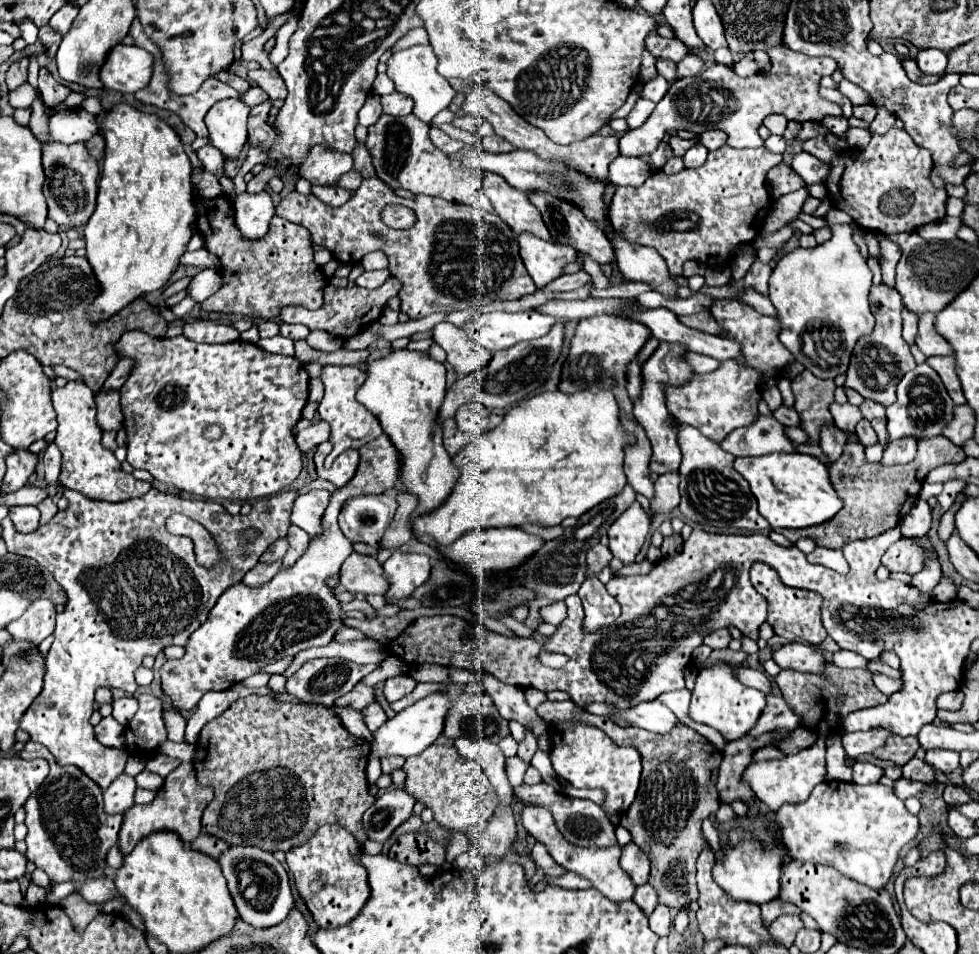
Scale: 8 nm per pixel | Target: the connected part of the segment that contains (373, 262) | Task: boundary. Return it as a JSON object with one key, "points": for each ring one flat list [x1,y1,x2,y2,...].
{"points":[[370,252,368,256,362,258,362,266,366,270,378,270,378,268,388,268,388,260,382,252]]}

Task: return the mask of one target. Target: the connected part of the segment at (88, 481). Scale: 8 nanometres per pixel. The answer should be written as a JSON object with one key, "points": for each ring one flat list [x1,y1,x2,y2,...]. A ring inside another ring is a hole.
{"points":[[70,380,62,388,52,390,52,406,58,414,58,436,54,444,62,452,62,472,60,472,60,484,78,490,88,498,108,500,108,502,122,502,136,496,146,494,152,486,148,482,136,480,132,474,126,474,120,468,120,462,114,458,110,450,102,446,102,430,98,428,94,416,96,416,96,404,94,404,94,392,82,382,82,380],[124,480,124,488,118,488,118,482]]}

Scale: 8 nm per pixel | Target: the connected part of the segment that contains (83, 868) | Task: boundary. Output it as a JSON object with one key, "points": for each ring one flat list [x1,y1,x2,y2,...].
{"points":[[30,740,20,752,20,758,44,758,50,762,48,778,24,802,28,826,26,858,42,868,52,882,82,882,104,876,106,852,118,842,122,816,104,812,100,786,96,786,96,782,92,782,92,778,88,778,82,770,76,770,76,766,60,766,46,746]]}

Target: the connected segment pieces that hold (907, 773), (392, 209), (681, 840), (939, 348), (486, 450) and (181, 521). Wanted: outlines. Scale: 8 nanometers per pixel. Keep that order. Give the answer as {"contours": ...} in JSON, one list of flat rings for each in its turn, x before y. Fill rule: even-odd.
{"contours":[[[912,758,908,764,902,766,902,776,918,780,918,782,926,782,926,784,936,784,932,766,926,764,924,760,918,760,918,758]],[[392,204,392,206,384,206,384,210,382,210,382,222,386,226,390,226,390,228,404,230,404,228,412,226,412,222,416,222,416,216,406,206]],[[592,716,592,724,602,728,618,746,634,746,642,756,642,778,640,778,640,790,636,794,636,800,632,806,622,814,620,824,630,830,632,840,646,852,650,858,652,870,650,870,650,884,658,892,658,900,672,908,682,908,698,898,696,888,696,860,704,846,708,844,702,836,702,822,716,814,720,800,716,794,716,778,722,758,716,758,716,748,700,736,696,730,692,730,686,724,676,724,666,734,652,734,640,728,620,728,612,724,608,718]],[[926,312,918,320,918,336,916,336,916,346,926,354,926,356,952,356,954,350,950,344,934,330,934,314]],[[540,392,522,400,520,406,514,406,494,430,468,442,468,446,452,458,460,476,450,496,436,510,418,516,412,524,412,534,414,538,428,534,438,546,448,546,462,534,478,528,506,528,522,524,556,526,568,516,580,518,584,512,604,502,604,498,612,498,624,488,624,446,630,442,632,436,624,432,618,420,618,404,612,392]],[[172,514,172,518,168,518,166,526,168,526,170,534,186,534,188,536,188,530,190,530,184,514]]]}

